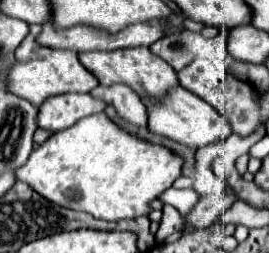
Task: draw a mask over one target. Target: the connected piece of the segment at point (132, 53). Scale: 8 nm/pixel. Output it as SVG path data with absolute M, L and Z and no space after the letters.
M127 47L121 51L95 51L95 53L79 53L79 61L87 67L87 71L91 71L99 83L103 85L113 85L113 83L123 83L129 85L139 97L161 97L163 93L167 93L167 89L179 85L175 71L171 69L171 65L167 65L161 57L153 55L149 51L149 47Z

